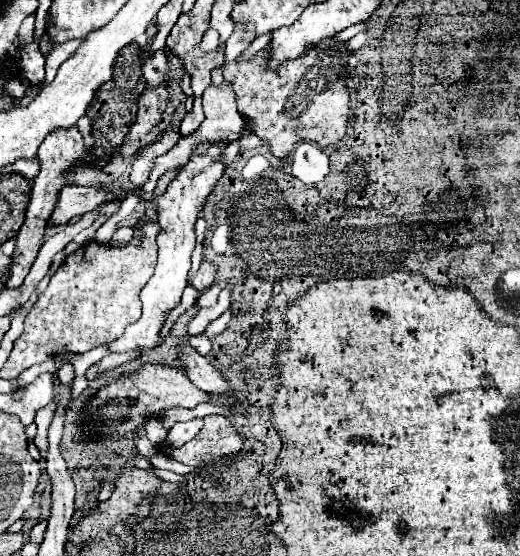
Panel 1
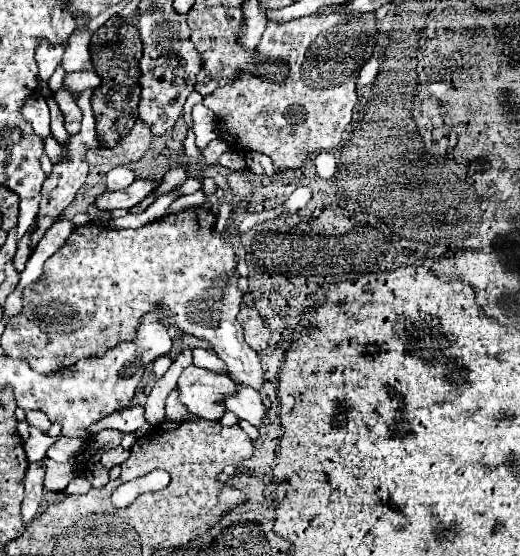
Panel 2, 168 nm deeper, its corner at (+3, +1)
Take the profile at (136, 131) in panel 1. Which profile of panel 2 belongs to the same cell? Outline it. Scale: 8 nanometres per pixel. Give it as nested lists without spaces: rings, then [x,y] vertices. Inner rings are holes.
[[[135,122],[131,132],[115,148],[89,149],[86,153],[86,161],[89,167],[108,164],[111,165],[111,169],[119,165],[131,164],[131,162],[137,162],[145,154],[151,140],[153,140],[153,134],[141,122]]]

